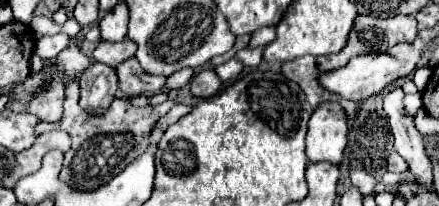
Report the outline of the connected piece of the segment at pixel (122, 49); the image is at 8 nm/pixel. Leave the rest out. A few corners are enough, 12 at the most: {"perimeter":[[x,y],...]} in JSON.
{"perimeter":[[129,38],[99,42],[95,62],[115,68],[133,58],[137,46]]}

